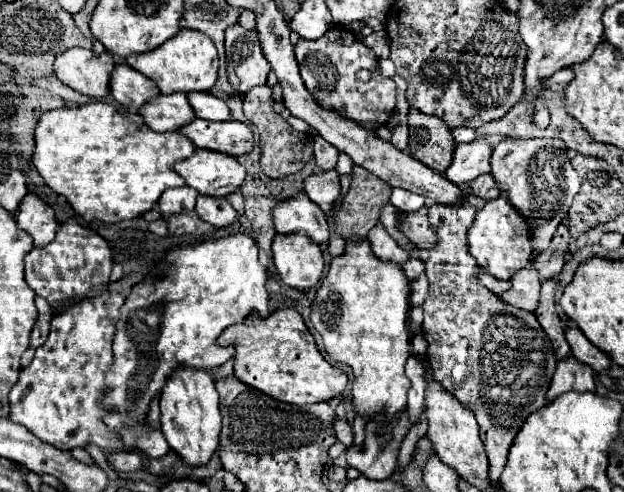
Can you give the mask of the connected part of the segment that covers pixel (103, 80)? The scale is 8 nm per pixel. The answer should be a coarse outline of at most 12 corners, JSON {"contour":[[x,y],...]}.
{"contour":[[70,48],[54,62],[66,86],[94,98],[110,94],[110,52]]}

